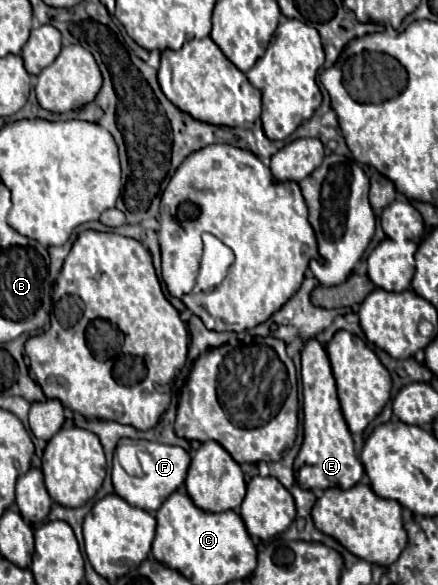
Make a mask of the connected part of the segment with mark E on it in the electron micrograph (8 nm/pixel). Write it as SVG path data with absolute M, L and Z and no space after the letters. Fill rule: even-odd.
M310 338L302 350L302 410L304 410L304 444L294 460L296 480L306 490L326 490L326 488L352 488L364 474L362 462L356 458L354 440L346 426L340 410L336 382L332 376L330 360L324 346Z

